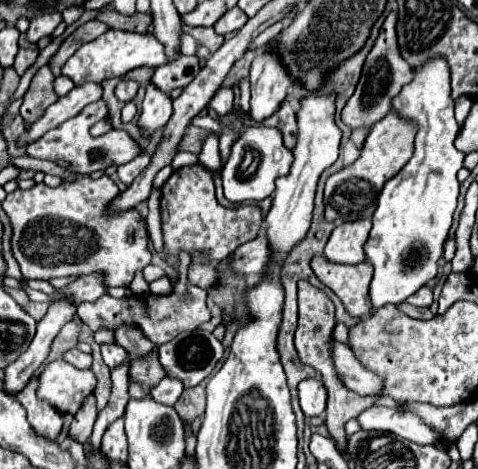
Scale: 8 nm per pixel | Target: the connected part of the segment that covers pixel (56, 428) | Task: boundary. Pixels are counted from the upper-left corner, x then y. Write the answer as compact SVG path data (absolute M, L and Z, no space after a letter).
M37 377L29 379L27 387L17 395L17 399L27 409L27 419L33 429L47 439L57 439L63 425L63 413L37 397Z

